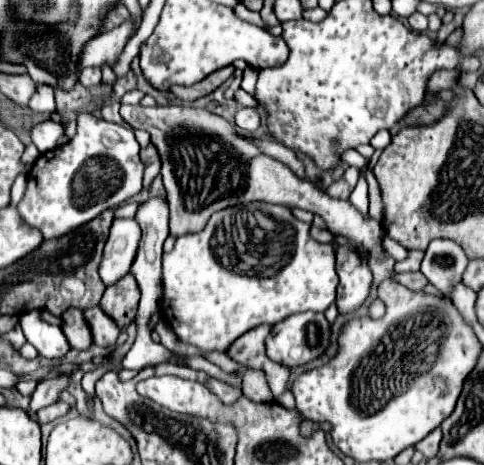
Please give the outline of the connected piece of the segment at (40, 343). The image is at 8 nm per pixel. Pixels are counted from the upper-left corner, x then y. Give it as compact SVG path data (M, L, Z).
M29 310L21 318L21 328L29 344L33 344L39 356L47 360L59 360L69 352L69 342L65 340L59 326L51 326L41 320L39 310Z

